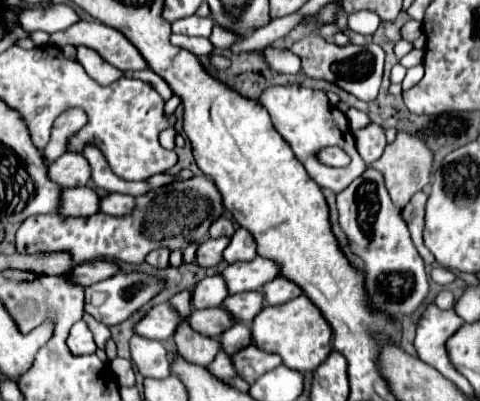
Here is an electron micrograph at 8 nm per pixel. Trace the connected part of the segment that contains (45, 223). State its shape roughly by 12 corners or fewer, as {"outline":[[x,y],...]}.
{"outline":[[208,176],[138,196],[124,218],[32,216],[18,252],[142,264],[202,242],[222,214]]}

